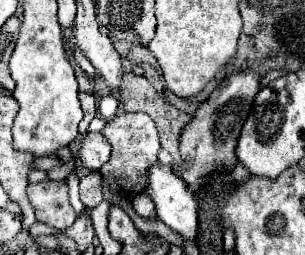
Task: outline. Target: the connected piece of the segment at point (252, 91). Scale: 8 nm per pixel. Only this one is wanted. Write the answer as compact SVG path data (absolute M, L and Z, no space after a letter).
M244 68L244 70L228 74L214 88L214 92L200 104L200 108L194 114L192 124L188 124L188 128L184 128L182 138L180 138L180 154L186 162L186 166L182 166L178 176L196 194L200 192L202 182L206 182L204 180L206 176L210 176L218 168L234 168L234 164L238 162L234 148L236 148L240 130L244 126L244 120L250 112L250 106L252 106L256 94L260 92L260 80L262 80L262 76L254 68Z

